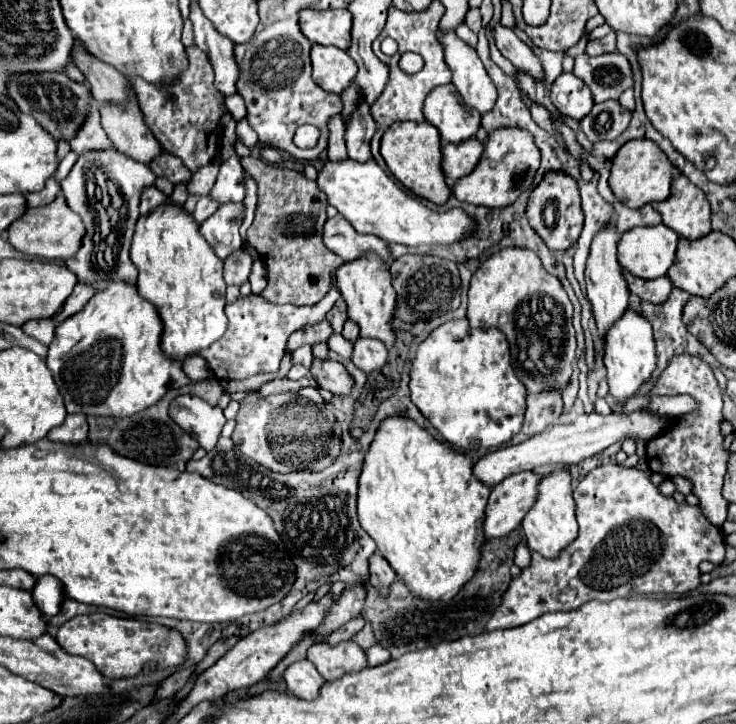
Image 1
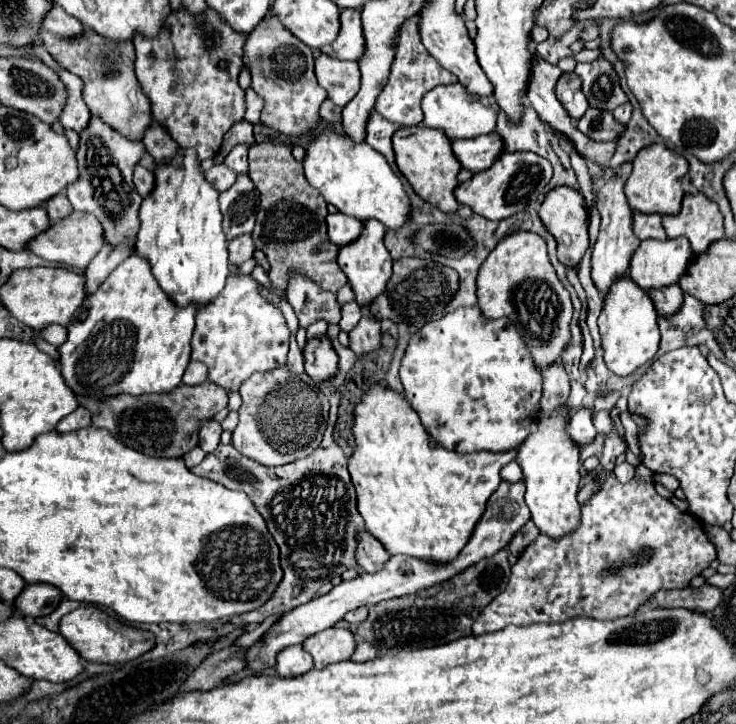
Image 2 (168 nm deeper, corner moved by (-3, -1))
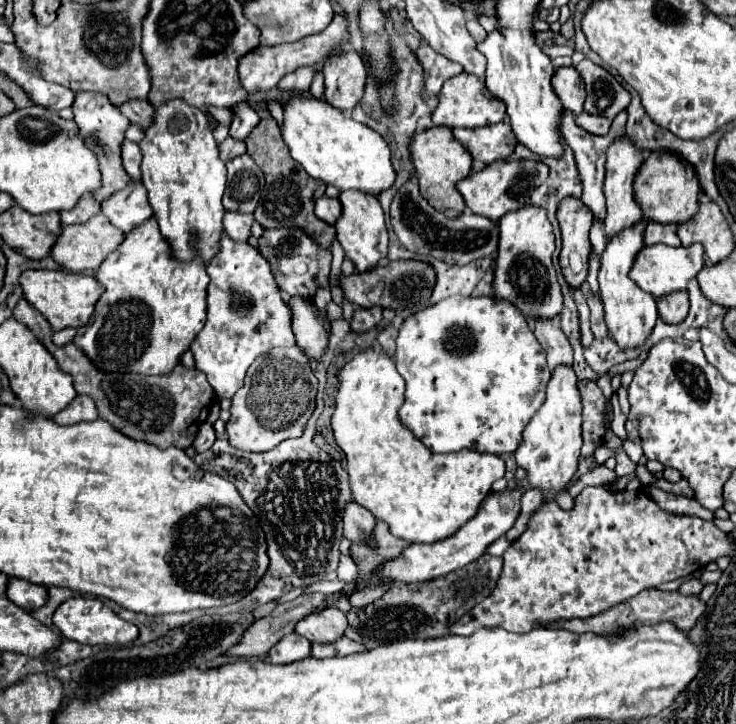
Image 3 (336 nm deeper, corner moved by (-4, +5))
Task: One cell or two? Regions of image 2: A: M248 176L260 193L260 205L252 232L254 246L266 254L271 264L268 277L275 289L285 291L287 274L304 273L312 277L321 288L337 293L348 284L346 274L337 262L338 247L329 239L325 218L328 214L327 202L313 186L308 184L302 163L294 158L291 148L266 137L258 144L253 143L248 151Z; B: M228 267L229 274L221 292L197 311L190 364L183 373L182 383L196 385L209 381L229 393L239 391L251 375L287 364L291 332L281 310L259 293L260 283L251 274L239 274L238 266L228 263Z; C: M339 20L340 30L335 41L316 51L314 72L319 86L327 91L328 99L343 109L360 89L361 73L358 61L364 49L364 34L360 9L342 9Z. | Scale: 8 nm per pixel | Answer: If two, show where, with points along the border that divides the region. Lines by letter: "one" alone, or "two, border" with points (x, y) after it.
A: one
B: two, border (190, 361), (197, 360), (206, 368), (207, 380)
C: two, border (317, 54), (337, 58), (357, 61)

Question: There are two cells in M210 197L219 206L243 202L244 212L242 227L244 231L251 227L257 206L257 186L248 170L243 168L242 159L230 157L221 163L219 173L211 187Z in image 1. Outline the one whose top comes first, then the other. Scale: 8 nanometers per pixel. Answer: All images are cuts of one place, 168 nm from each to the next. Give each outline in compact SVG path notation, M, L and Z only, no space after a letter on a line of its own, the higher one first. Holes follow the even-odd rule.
M237 156L221 163L210 190L211 200L218 202L219 206L243 202L246 192L243 170L242 159Z
M243 170L243 176L245 180L245 197L243 200L243 220L242 227L244 227L244 231L251 227L252 219L255 217L255 209L257 206L257 186L254 182L254 178L249 174L248 170Z

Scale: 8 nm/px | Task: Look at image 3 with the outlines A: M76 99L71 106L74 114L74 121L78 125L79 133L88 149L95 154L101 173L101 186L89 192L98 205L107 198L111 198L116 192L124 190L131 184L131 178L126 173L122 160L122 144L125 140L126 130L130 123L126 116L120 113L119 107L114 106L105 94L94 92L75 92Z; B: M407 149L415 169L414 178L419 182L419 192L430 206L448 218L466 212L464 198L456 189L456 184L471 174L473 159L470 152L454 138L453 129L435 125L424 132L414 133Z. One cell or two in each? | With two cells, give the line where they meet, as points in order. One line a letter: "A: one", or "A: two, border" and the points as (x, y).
A: one
B: one

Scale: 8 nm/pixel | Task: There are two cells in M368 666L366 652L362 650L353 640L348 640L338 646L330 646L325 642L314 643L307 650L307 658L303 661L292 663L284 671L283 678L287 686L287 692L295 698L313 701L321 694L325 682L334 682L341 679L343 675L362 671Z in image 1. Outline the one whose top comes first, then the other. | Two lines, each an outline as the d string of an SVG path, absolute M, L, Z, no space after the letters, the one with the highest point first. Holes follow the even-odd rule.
M353 640L338 643L338 646L316 642L307 650L307 658L315 665L324 682L334 682L343 675L369 667L366 652Z
M308 658L292 663L284 671L287 692L295 698L313 701L321 694L324 679Z

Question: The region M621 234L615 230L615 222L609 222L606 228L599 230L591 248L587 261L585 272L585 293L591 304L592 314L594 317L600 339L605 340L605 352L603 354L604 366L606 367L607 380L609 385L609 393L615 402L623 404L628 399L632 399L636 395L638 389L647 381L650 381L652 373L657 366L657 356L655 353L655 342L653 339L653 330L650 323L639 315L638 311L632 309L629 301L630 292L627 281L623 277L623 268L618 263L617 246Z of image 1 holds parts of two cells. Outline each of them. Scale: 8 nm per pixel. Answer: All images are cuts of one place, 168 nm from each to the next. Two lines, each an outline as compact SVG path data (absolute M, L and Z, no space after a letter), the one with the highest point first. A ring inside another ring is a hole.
M609 222L606 228L599 230L591 248L590 255L587 261L585 272L585 293L591 304L592 314L594 317L600 339L605 340L606 334L619 321L627 308L629 308L630 292L627 286L627 281L623 277L623 268L618 263L617 246L621 234L615 230L615 222Z
M627 308L626 314L616 322L605 337L605 352L603 354L606 367L609 393L615 402L623 404L636 395L638 389L650 381L657 366L655 342L650 323L639 315L638 311Z

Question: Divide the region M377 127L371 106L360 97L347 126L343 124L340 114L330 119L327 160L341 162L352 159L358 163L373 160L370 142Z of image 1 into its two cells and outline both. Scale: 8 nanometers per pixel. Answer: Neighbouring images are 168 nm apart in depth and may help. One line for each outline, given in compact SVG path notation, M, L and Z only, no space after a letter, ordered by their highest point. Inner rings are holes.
M360 97L357 108L345 128L345 143L349 159L358 163L373 160L370 142L377 127L371 114L371 106Z
M335 115L329 122L329 143L327 147L327 160L331 162L341 162L349 159L345 143L345 128L341 115Z

